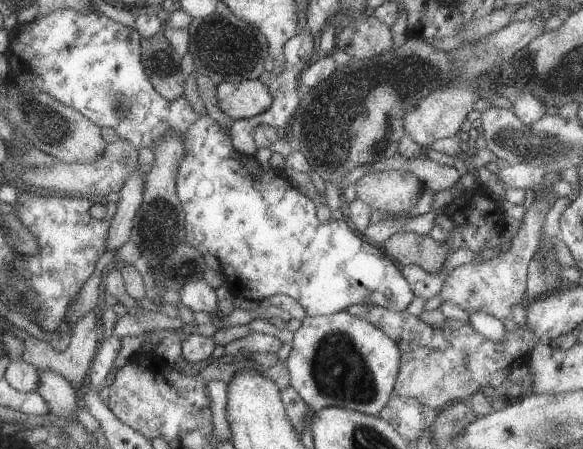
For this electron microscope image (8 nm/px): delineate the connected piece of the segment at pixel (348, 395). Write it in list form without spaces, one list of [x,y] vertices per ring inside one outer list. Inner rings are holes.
[[[347,310],[333,315],[307,315],[294,333],[293,348],[286,360],[290,386],[313,410],[341,407],[379,417],[395,394],[401,368],[401,350],[393,338]]]

